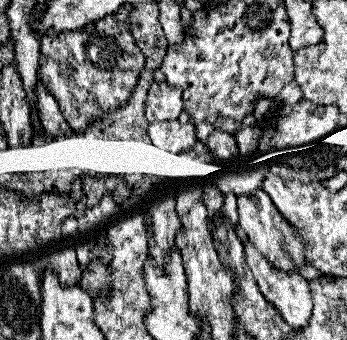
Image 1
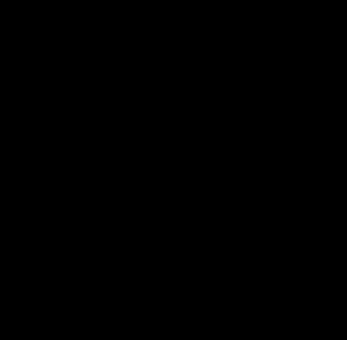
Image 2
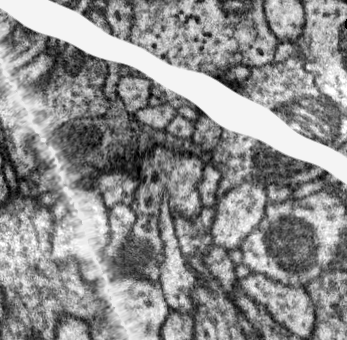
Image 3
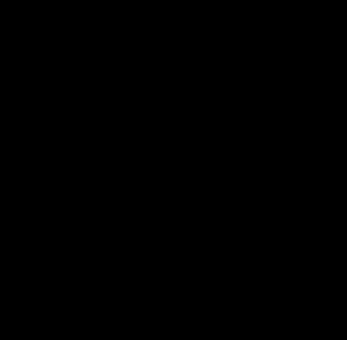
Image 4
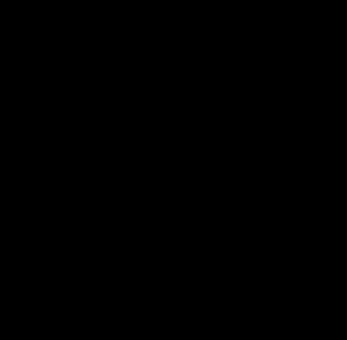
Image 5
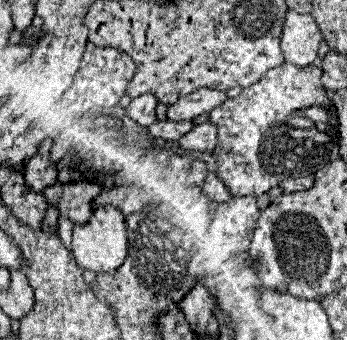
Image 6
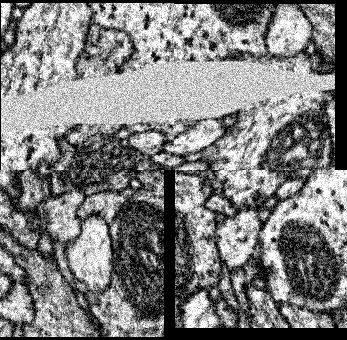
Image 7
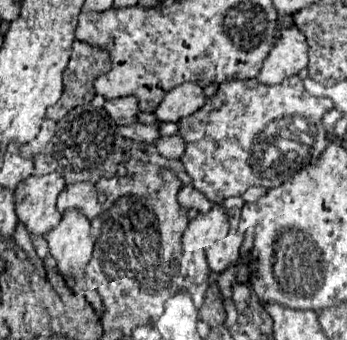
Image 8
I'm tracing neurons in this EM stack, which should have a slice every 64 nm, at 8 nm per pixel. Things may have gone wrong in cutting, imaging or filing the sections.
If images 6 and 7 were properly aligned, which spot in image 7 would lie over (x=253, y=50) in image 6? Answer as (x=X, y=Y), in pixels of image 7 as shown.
(x=236, y=34)

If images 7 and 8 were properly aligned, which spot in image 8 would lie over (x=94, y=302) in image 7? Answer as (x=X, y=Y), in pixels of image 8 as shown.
(x=66, y=277)

